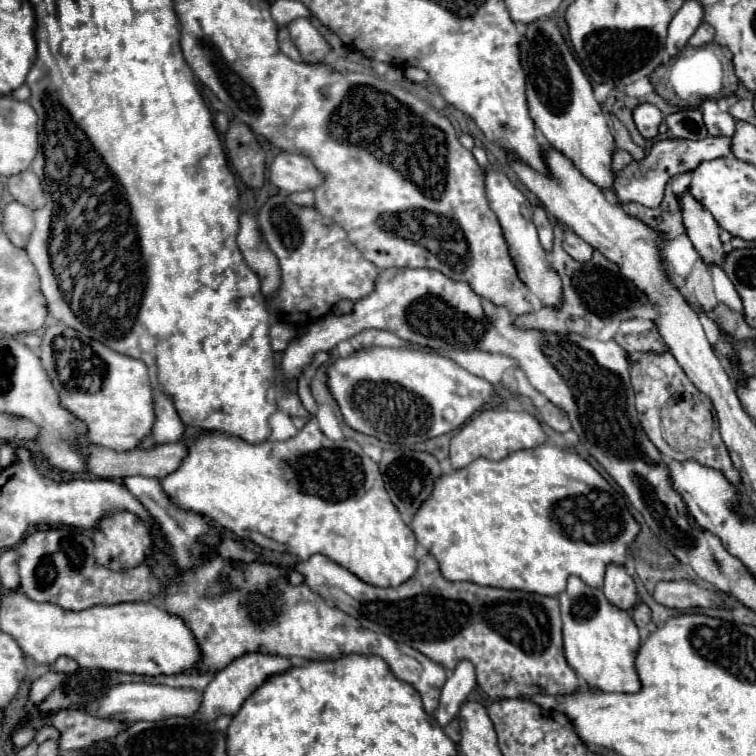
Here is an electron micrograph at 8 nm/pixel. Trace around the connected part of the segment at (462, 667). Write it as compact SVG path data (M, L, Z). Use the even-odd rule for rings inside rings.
M462 659L442 687L442 697L440 697L438 715L436 715L436 721L442 727L448 725L458 715L460 705L466 701L466 697L474 689L474 685L476 685L474 665L468 659Z

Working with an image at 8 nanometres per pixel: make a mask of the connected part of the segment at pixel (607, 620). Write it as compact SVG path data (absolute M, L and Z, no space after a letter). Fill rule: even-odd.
M570 577L570 587L558 595L562 609L564 655L568 665L590 689L614 693L638 693L640 679L636 673L636 655L640 649L638 627L632 617L614 609L600 589L586 587L578 577Z

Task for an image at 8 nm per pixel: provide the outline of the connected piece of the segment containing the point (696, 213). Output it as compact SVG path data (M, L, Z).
M690 193L680 197L680 207L682 207L688 239L696 247L700 259L708 265L722 265L726 253L720 241L720 227L710 215L710 211L698 205L698 201L690 197Z

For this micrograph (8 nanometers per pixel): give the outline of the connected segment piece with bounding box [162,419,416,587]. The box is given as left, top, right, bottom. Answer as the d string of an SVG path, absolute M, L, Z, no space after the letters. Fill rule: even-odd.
M310 419L306 423L306 427L292 439L288 441L264 441L264 443L258 443L258 445L250 445L246 443L244 439L240 437L228 437L224 433L210 433L210 435L202 435L198 437L198 441L190 443L188 445L188 457L182 461L182 465L166 475L162 479L162 487L164 491L168 493L168 497L182 509L188 509L188 511L196 511L200 515L206 515L210 517L218 527L224 527L228 531L232 531L234 535L242 537L242 539L250 539L254 543L258 543L260 547L266 547L266 549L272 549L272 551L286 551L286 553L292 553L296 555L298 559L306 561L306 557L314 555L314 553L324 553L326 557L330 557L332 561L336 561L338 565L342 565L344 569L348 569L350 573L354 573L358 579L362 579L364 583L370 583L370 585L376 585L376 587L398 587L402 585L404 581L408 581L414 571L416 571L416 557L414 557L414 549L416 549L416 537L412 533L412 529L404 523L404 519L400 517L398 509L394 507L394 503L390 501L388 493L386 493L386 487L384 487L384 479L382 479L382 473L378 469L378 463L374 463L364 451L362 447L352 441L352 439L340 439L340 441L332 441L328 439L320 429L318 429L318 423L314 419Z

